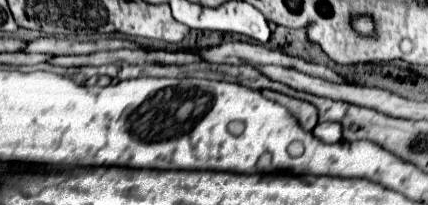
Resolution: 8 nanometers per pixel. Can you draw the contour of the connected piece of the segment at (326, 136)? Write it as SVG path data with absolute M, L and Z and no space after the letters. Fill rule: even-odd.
M336 121L318 123L312 133L318 139L322 139L324 143L338 143L338 141L342 141L342 123L336 123Z

